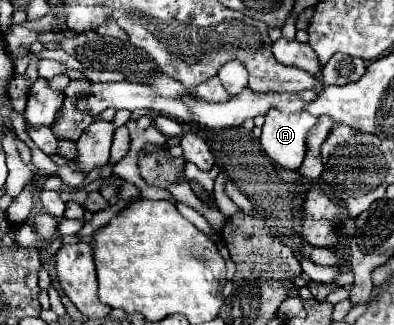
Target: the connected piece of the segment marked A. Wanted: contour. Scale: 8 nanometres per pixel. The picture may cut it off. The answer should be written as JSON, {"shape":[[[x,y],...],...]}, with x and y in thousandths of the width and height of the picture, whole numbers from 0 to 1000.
{"shape":[[[685,335],[665,391],[660,446],[670,471],[716,520],[751,526],[777,477],[777,409],[807,378],[787,348],[706,348]]]}

